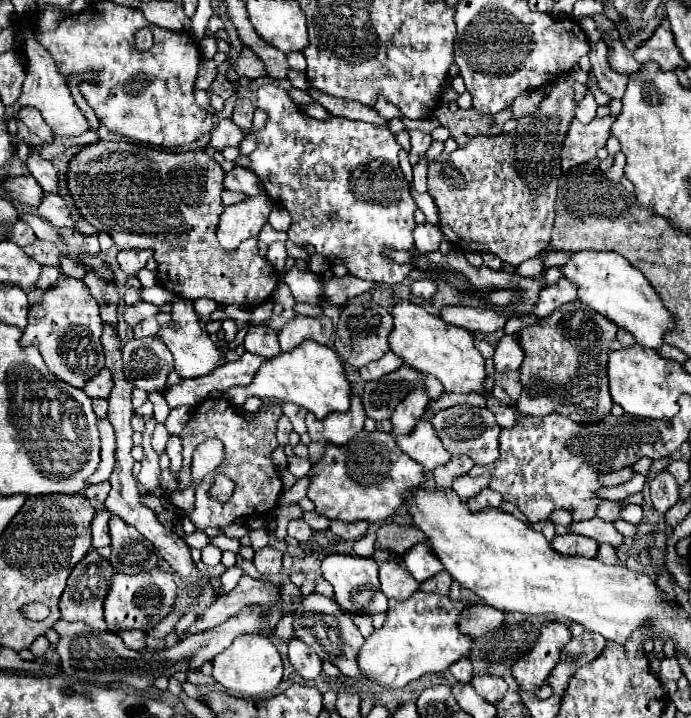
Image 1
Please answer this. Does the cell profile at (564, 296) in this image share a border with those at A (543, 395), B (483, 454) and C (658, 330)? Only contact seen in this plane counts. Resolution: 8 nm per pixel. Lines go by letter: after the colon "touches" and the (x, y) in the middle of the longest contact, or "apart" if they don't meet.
A: touches (558, 307)
B: apart
C: touches (573, 283)

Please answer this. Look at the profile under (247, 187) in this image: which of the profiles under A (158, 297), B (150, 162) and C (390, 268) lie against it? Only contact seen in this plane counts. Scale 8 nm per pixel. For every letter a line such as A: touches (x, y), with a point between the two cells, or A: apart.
A: apart
B: touches (222, 181)
C: touches (256, 176)

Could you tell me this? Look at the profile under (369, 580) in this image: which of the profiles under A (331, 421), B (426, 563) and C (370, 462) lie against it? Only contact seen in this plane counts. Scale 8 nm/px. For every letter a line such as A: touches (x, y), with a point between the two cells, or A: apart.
A: apart
B: apart
C: apart

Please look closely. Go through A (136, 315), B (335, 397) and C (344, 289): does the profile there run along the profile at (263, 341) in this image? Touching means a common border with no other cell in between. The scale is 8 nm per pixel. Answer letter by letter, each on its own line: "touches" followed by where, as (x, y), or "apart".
A: apart
B: touches (273, 357)
C: apart

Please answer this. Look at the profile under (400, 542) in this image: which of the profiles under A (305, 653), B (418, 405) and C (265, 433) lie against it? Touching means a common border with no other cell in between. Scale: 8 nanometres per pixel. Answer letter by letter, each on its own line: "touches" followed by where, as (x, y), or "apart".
A: apart
B: apart
C: apart

